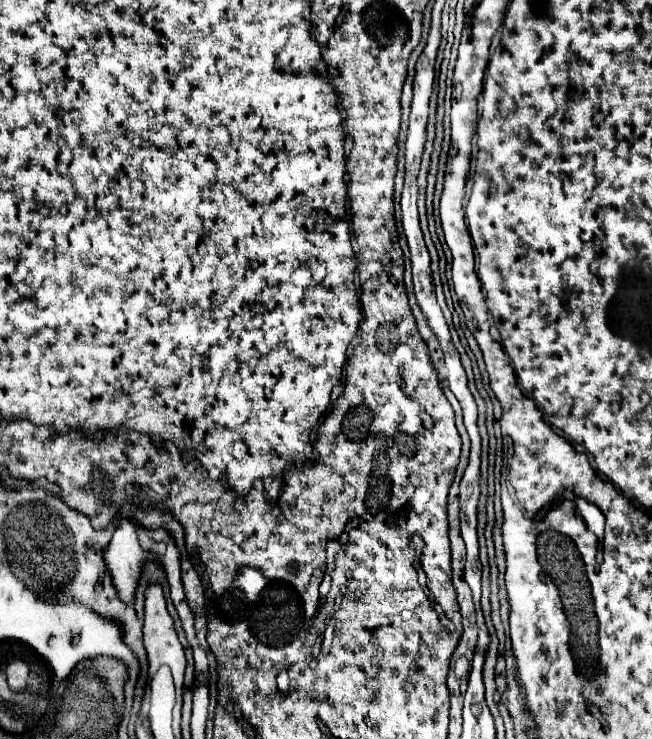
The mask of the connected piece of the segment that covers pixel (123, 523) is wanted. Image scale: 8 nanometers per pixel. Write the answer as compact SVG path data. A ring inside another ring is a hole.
M121 518L109 546L105 548L105 562L123 602L129 602L137 588L137 542L133 542L137 540L137 534L133 524L131 518Z

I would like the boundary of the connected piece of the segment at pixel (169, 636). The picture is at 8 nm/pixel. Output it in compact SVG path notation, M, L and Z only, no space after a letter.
M149 584L145 590L145 626L143 626L143 642L147 648L149 658L149 672L151 662L167 664L177 680L177 694L181 704L183 692L183 672L185 672L185 652L173 628L173 618L165 608L163 588L159 584Z

